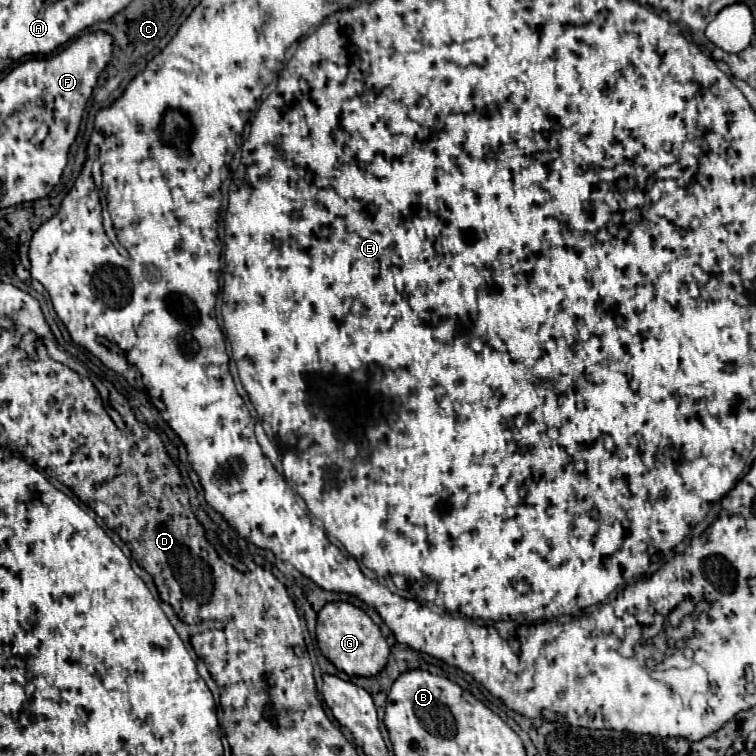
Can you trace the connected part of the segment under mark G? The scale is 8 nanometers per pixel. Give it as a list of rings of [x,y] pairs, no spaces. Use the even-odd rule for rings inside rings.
[[[327,602],[317,614],[317,644],[321,654],[349,676],[375,676],[379,674],[389,658],[389,646],[379,626],[351,602]]]

